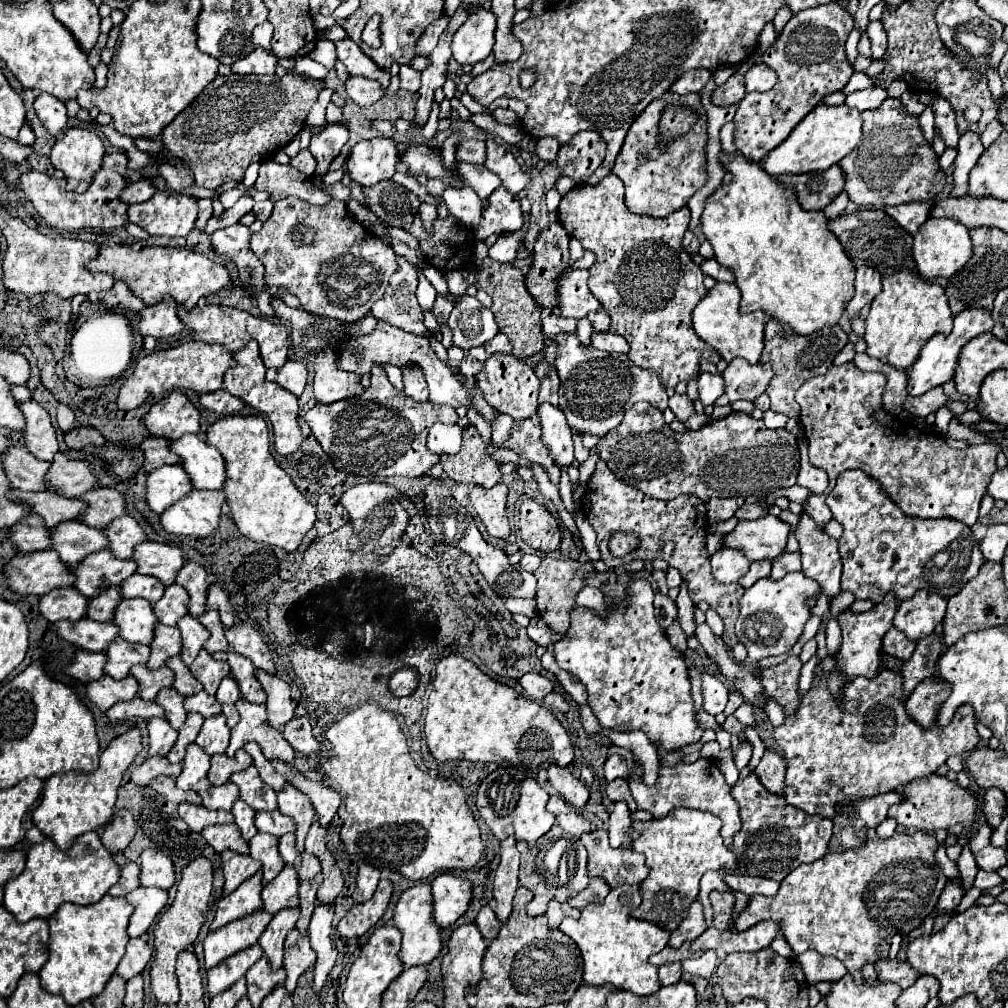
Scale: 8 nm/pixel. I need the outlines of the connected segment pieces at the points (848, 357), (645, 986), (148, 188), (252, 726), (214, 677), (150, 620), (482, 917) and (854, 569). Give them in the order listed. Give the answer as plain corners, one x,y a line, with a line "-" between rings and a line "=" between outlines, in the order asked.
848,343
838,355
836,355
836,359
834,359
833,364
838,367
838,365
844,365
844,363
850,363
852,359
854,359
854,355
856,355
856,351
854,351
854,345
852,343
=
624,885
608,893
604,901
590,903
582,909
578,919
564,917
560,931
576,941
584,959
584,983
604,985
612,983
616,989
628,989
636,995
652,995
660,987
658,969
648,963
650,955
662,951
668,943
670,933
642,919
634,919
630,911
640,905
638,887
=
128,181
122,189
120,197
124,197
124,203
142,203
148,201
156,193
156,187
150,181
=
240,699
236,703
236,709
240,713
240,723
232,729
232,739
230,739
230,745
226,751
228,757
234,757
238,749
242,749
246,743
254,741
260,745
266,759
270,759
270,761
278,759
286,765
294,763
296,751
290,747
290,743
282,737
280,731
276,731
268,725
264,705
254,705
254,703
=
200,651
200,655
196,657
196,661
190,665
190,671
194,673
194,677
204,685
208,695
214,695
220,681
224,677
230,675
230,669
226,663
216,661
212,655
208,655
208,651
=
126,599
124,603
120,603
120,609
116,609
114,623
120,627
120,637
124,637
126,641
148,645
148,641
154,639
158,617
148,601
=
486,905
486,907
482,907
480,909
480,913
478,913
478,917
476,917
476,927
480,929
480,933
482,933
482,937
484,939
494,939
496,937
496,933
498,933
498,929
500,929
500,921
496,919
496,915
494,915
494,911
=
850,469
838,475
836,487
826,497
832,517
844,527
840,543
840,555
844,563
842,571
842,591
854,593
856,599
870,599
880,603
888,591
896,595
898,601
910,599
920,589
930,589
942,597
956,595
972,577
976,577
980,565
984,563
982,551
970,527
960,525
956,519
920,519
904,515
904,511
884,493
880,481
868,477
860,469

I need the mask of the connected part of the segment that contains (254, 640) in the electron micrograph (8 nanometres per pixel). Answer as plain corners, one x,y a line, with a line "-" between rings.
248,623
234,625
232,629
226,629
226,639
232,647
232,651
248,657
256,669
262,669
266,673
274,673
274,661
268,645
264,643
262,635

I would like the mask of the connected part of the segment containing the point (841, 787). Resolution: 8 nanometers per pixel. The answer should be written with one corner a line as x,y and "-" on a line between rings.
830,655
822,659
820,663
822,677
812,681
812,687
808,693
802,695
800,705
796,711
786,717
786,721
776,727
774,739
780,745
784,759
786,759
786,777
784,777
784,799
788,805
806,811
808,815
820,815
820,817
834,817
834,805
852,801
852,797
862,795
880,795
886,791
900,791
906,783
914,779
922,779
932,775
950,755
962,755
972,751
980,737
976,733
976,719
972,705
960,705
952,717
952,721
942,727
934,725
930,729
920,727
916,721
912,721
910,713
906,711
906,701
902,699
902,675
890,669
882,669
876,673
876,677
856,677
848,681
842,687
842,699
836,699
828,689
828,675
840,673
838,661
834,661

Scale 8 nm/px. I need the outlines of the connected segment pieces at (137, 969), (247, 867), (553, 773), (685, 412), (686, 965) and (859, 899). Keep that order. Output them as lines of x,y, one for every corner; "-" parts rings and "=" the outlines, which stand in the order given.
134,937
128,941
126,945
126,955
122,957
122,961
118,963
116,967
116,973
122,977
122,979
130,979
138,973
142,973
142,969
146,967
146,963
150,961
150,955
152,955
152,949
148,947
146,939
144,937
=
232,851
222,853
222,871
224,871
224,895
238,889
238,885
250,879
256,871
260,871
260,863
252,861
252,857
244,857
=
550,765
548,767
548,783
558,791
558,795
572,803
576,809
582,809
588,801
588,789
580,779
576,779
568,767
=
678,393
672,395
668,407
674,411
676,419
682,421
682,423
686,423
694,415
694,405
692,405
692,401
686,395
678,395
=
708,949
698,959
686,959
686,961
682,961
682,971
690,973
690,975
700,975
704,979
710,979
710,975
716,969
716,961
718,961
716,951
=
868,829
864,845
850,851
828,851
814,863
798,865
792,873
788,873
788,877
784,877
774,897
752,895
734,925
738,931
746,931
760,921
776,921
780,923
784,939
796,955
808,949
814,949
820,955
832,955
840,959
856,983
860,983
864,981
862,965
876,963
878,959
886,957
890,951
890,939
896,933
904,935
920,927
924,917
928,917
936,907
938,897
946,885
946,875
934,859
936,847
938,841
922,831
894,833
890,839
882,841
874,829

